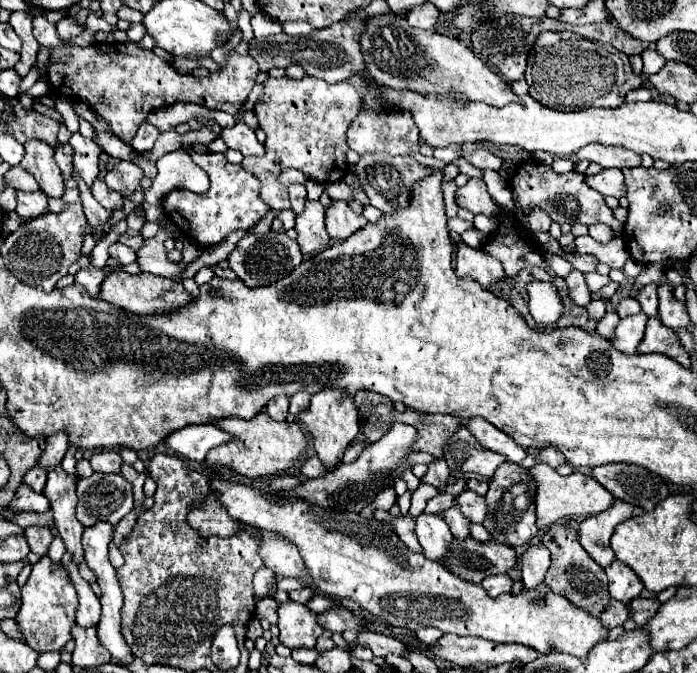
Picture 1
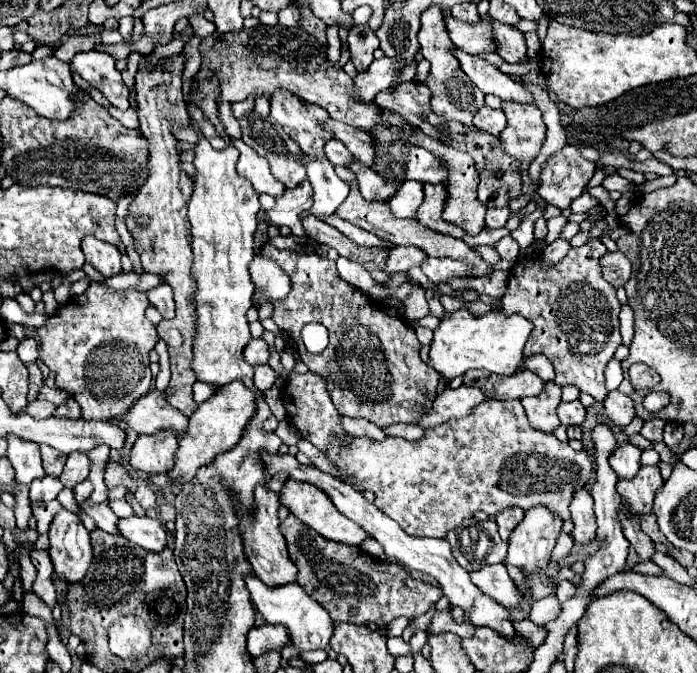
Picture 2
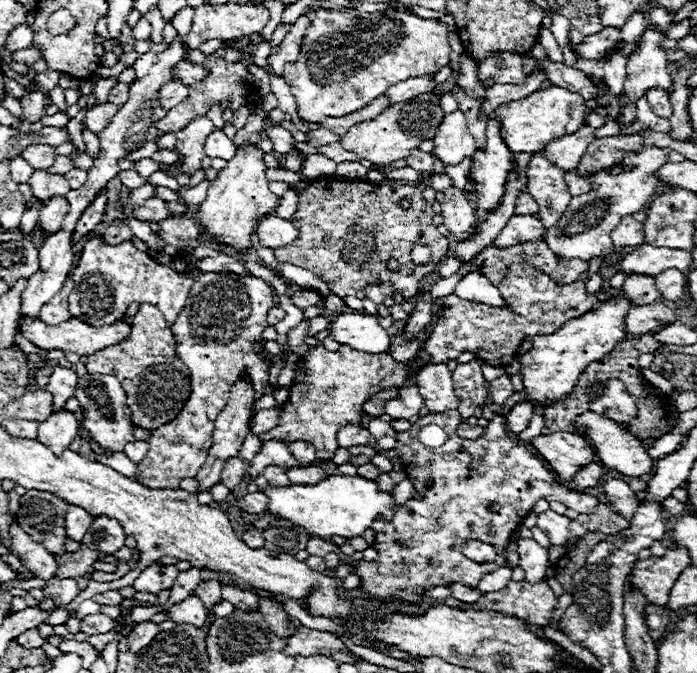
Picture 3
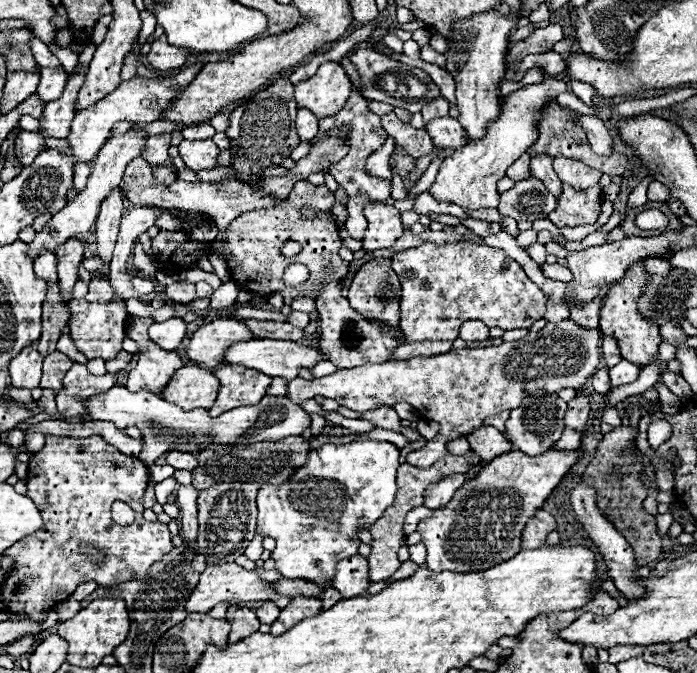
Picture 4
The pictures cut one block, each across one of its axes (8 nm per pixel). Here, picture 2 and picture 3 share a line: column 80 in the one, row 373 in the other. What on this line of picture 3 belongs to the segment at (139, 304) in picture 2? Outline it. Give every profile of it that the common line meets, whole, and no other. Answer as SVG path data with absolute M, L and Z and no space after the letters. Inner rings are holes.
M318 344L300 358L288 402L280 408L280 422L272 430L260 436L262 442L282 440L292 444L304 440L316 446L318 452L324 452L324 460L330 460L338 448L336 432L346 424L360 424L360 408L364 400L370 400L382 388L400 388L408 382L410 364L396 362L390 352L370 354L342 344L336 352L330 352L326 346Z

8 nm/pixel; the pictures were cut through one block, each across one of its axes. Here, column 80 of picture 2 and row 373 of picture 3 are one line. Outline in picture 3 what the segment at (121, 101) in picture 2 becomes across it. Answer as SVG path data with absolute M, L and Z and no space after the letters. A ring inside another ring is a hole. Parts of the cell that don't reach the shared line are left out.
M64 366L54 368L54 372L50 376L50 382L46 386L46 390L52 392L52 396L54 396L54 404L56 404L54 412L64 408L64 402L74 396L76 384L78 384L78 374L74 370L64 368Z

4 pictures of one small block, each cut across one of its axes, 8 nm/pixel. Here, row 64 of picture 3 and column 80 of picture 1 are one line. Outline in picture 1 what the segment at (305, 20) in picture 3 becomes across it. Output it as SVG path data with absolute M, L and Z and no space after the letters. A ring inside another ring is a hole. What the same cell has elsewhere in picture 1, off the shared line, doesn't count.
M90 266L88 270L80 270L80 272L76 274L76 284L84 286L84 288L88 290L88 294L98 296L98 294L100 294L98 288L100 288L106 272L112 272L112 268L110 268L110 266L106 266L106 268L92 268L92 266Z

